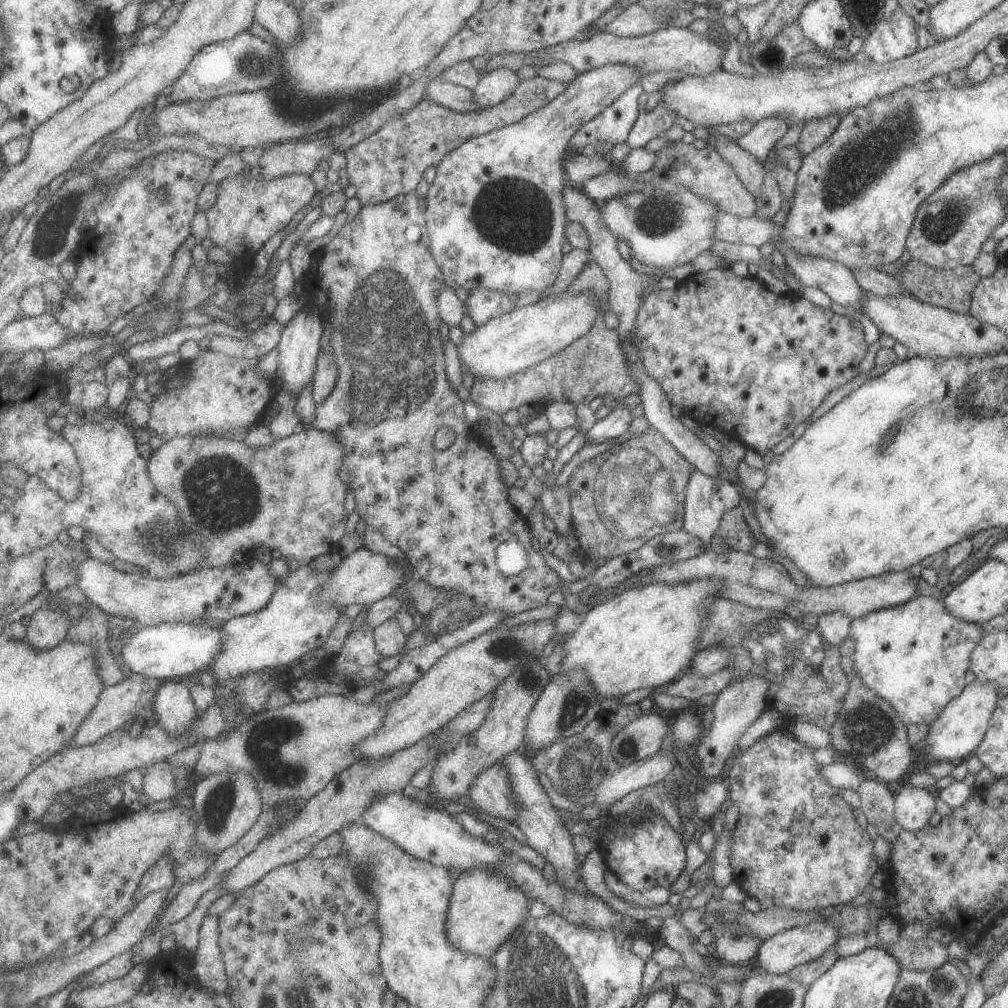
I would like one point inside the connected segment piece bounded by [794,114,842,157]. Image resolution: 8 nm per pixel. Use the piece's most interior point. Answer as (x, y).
(815, 132)

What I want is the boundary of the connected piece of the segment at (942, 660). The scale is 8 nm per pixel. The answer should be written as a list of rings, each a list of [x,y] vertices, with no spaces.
[[[934,595],[915,596],[901,606],[871,610],[862,617],[851,619],[848,637],[855,644],[853,672],[857,674],[859,682],[887,701],[904,725],[930,725],[947,702],[959,696],[965,688],[964,676],[968,669],[969,654],[983,636],[985,633],[981,630],[981,624],[951,616],[945,610],[943,600],[938,600]]]

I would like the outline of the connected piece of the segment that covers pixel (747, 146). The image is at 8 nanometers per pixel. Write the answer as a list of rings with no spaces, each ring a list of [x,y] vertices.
[[[764,118],[758,120],[746,134],[733,139],[733,142],[763,164],[774,150],[775,142],[784,136],[788,128],[787,122],[781,118]]]

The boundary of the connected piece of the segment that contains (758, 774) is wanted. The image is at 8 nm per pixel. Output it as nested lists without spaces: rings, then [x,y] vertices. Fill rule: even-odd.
[[[789,725],[777,728],[732,756],[727,774],[727,801],[735,802],[740,814],[729,850],[733,882],[747,897],[757,901],[761,909],[783,907],[807,912],[850,904],[878,870],[873,858],[874,840],[857,824],[851,807],[838,796],[839,789],[831,788],[821,778],[819,764],[811,754],[813,749],[797,741],[790,729]],[[795,818],[809,822],[805,834],[791,834],[789,826]]]

